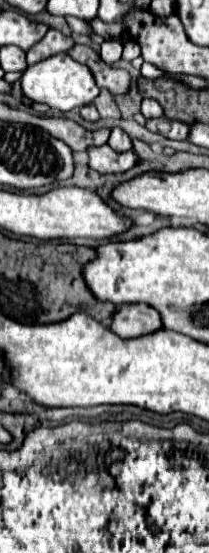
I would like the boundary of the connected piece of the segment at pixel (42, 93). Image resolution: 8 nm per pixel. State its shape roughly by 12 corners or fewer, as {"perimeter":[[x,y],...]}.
{"perimeter":[[66,53],[28,65],[20,87],[32,101],[70,111],[100,91]]}

